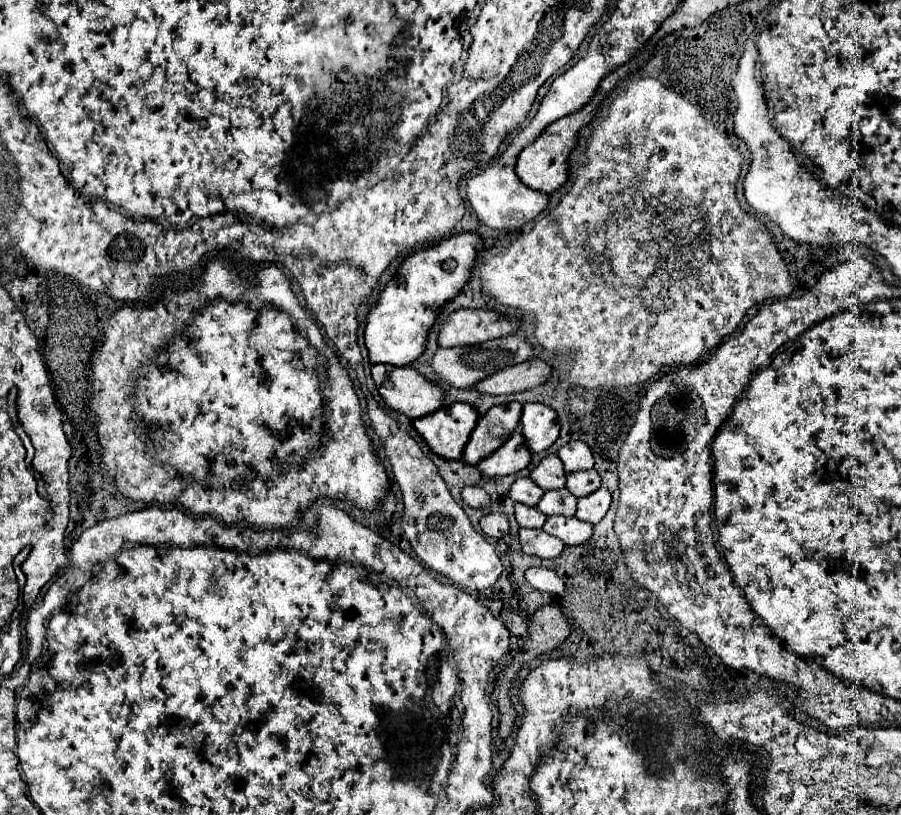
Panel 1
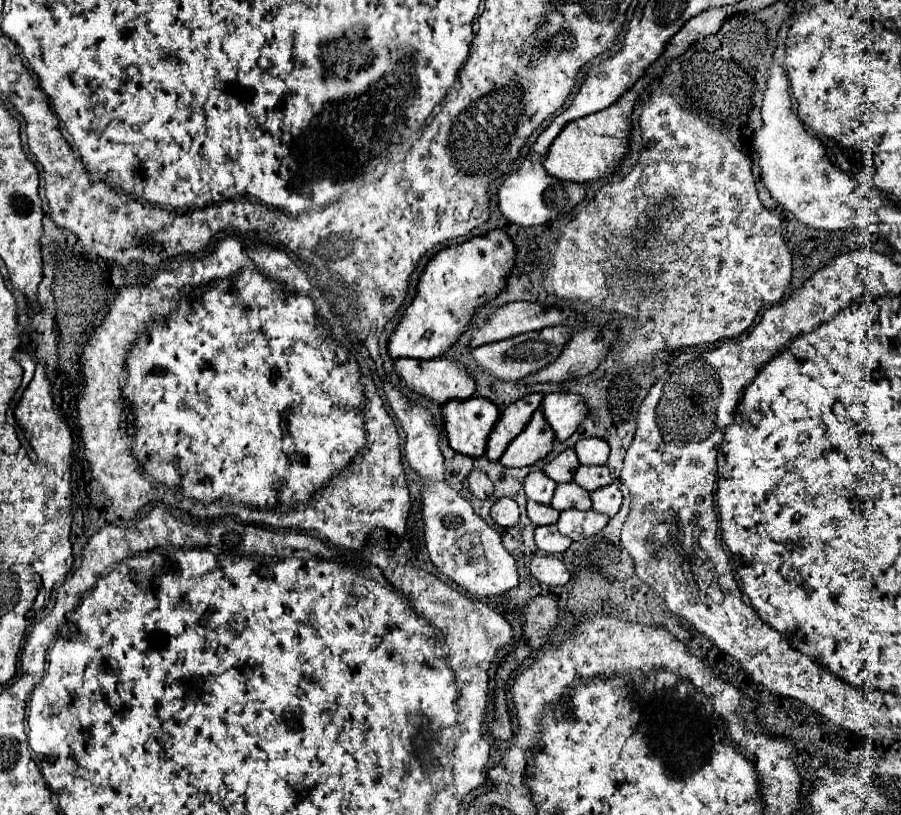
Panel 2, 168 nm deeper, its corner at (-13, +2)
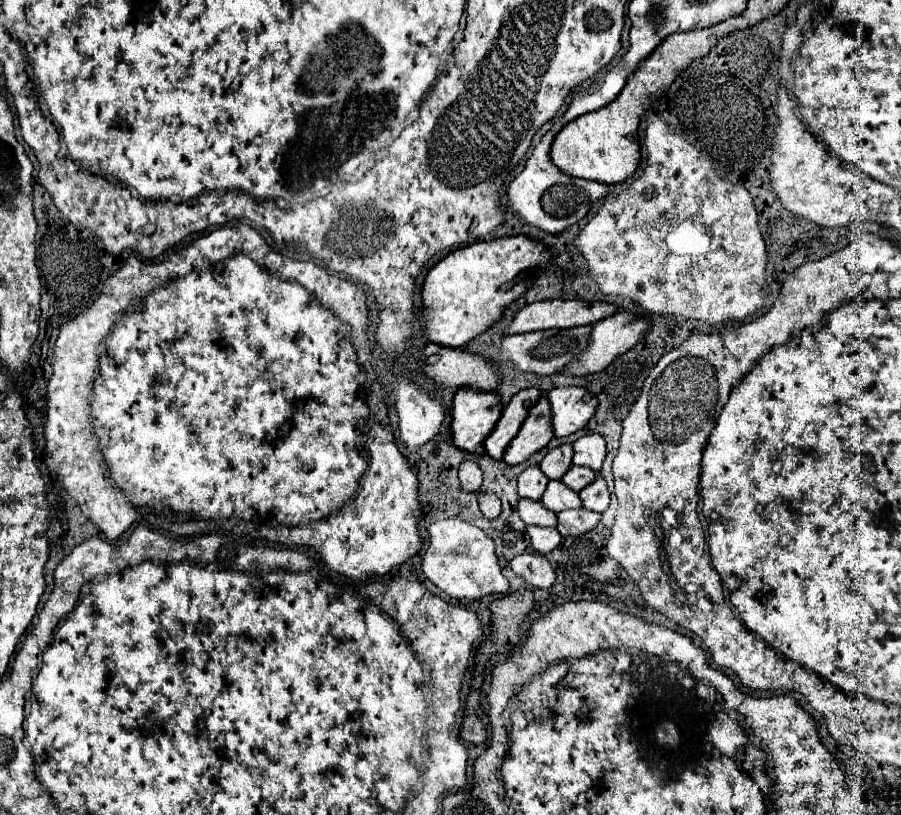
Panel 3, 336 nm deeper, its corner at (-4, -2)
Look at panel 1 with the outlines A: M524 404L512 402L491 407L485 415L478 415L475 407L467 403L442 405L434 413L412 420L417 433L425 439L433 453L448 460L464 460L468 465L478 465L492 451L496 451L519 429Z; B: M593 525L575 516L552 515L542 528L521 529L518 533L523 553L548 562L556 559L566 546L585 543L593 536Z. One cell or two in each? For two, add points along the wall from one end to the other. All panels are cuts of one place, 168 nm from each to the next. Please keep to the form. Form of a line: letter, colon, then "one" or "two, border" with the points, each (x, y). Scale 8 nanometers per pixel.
A: two, border (480, 416), (464, 444), (461, 458)
B: two, border (541, 528), (549, 534), (558, 537), (566, 545)

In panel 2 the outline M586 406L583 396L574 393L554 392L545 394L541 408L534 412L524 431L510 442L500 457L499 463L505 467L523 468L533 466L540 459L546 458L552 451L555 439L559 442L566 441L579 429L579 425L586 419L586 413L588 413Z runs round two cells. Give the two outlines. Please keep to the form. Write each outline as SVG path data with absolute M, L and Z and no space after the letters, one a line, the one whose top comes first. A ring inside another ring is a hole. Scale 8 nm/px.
M574 393L545 394L541 411L559 442L566 441L586 419L588 407L583 396Z
M539 408L524 431L510 442L499 463L511 468L533 466L551 453L554 440L554 431Z

